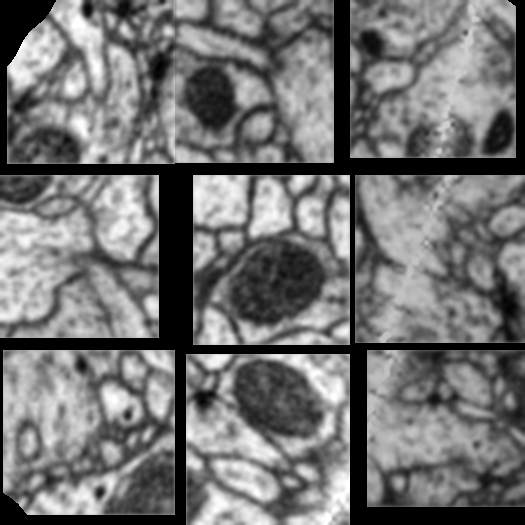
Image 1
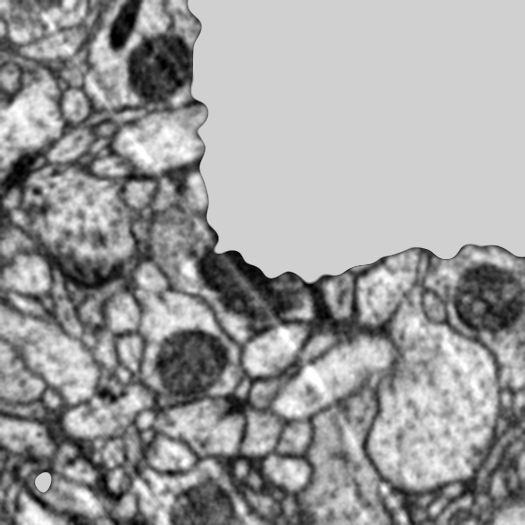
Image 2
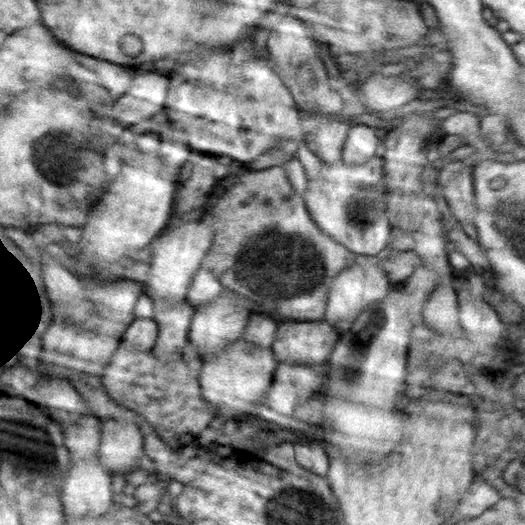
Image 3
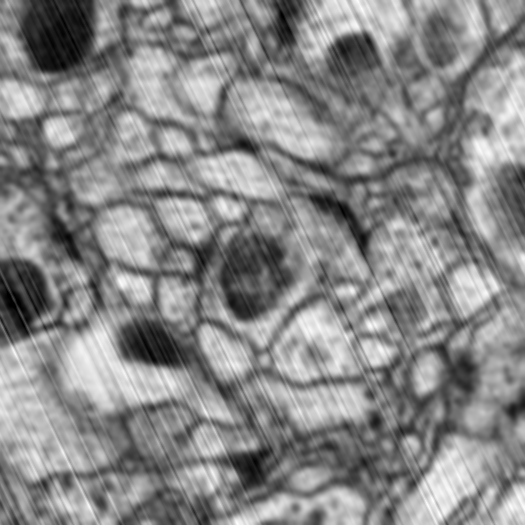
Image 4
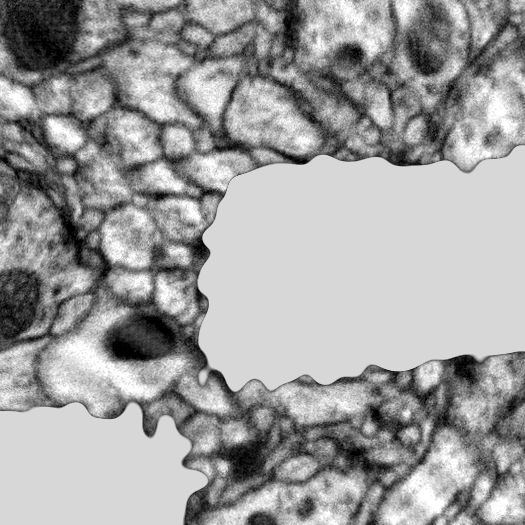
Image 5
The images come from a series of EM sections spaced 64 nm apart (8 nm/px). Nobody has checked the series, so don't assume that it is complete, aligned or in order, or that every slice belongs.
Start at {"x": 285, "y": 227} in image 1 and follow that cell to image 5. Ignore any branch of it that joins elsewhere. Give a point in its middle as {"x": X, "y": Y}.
{"x": 181, "y": 220}

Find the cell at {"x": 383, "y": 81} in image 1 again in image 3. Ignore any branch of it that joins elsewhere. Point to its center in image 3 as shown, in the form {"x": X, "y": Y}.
{"x": 68, "y": 294}

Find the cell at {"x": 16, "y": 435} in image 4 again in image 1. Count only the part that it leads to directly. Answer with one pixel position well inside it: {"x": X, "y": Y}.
{"x": 7, "y": 258}

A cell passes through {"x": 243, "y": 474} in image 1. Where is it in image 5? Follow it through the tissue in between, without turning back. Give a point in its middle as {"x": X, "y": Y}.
{"x": 297, "y": 467}

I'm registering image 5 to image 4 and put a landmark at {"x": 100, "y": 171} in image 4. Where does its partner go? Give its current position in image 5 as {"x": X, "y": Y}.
{"x": 111, "y": 173}

